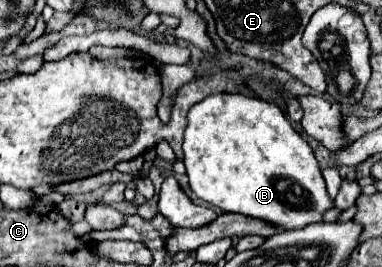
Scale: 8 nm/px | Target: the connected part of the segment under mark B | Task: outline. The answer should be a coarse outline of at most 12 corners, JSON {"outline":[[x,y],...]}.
{"outline":[[275,104],[189,110],[189,186],[285,230],[333,208],[313,148]]}

